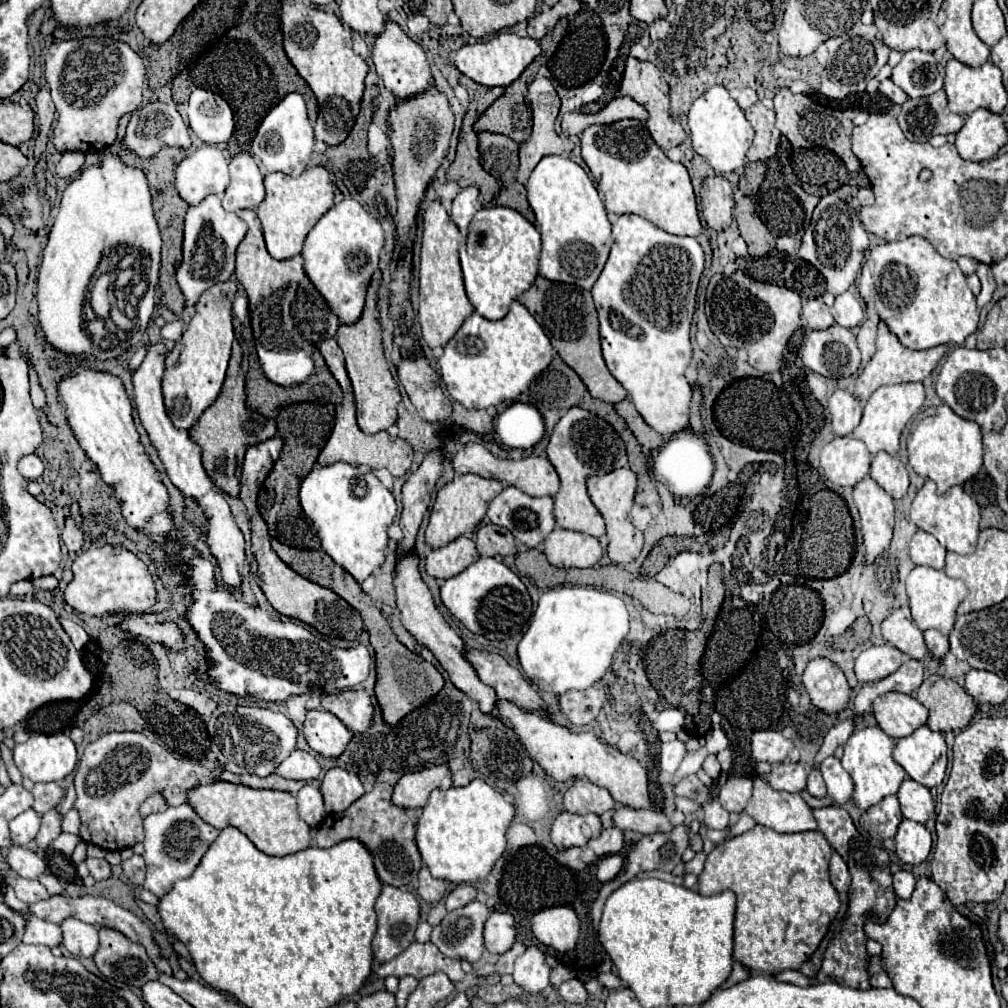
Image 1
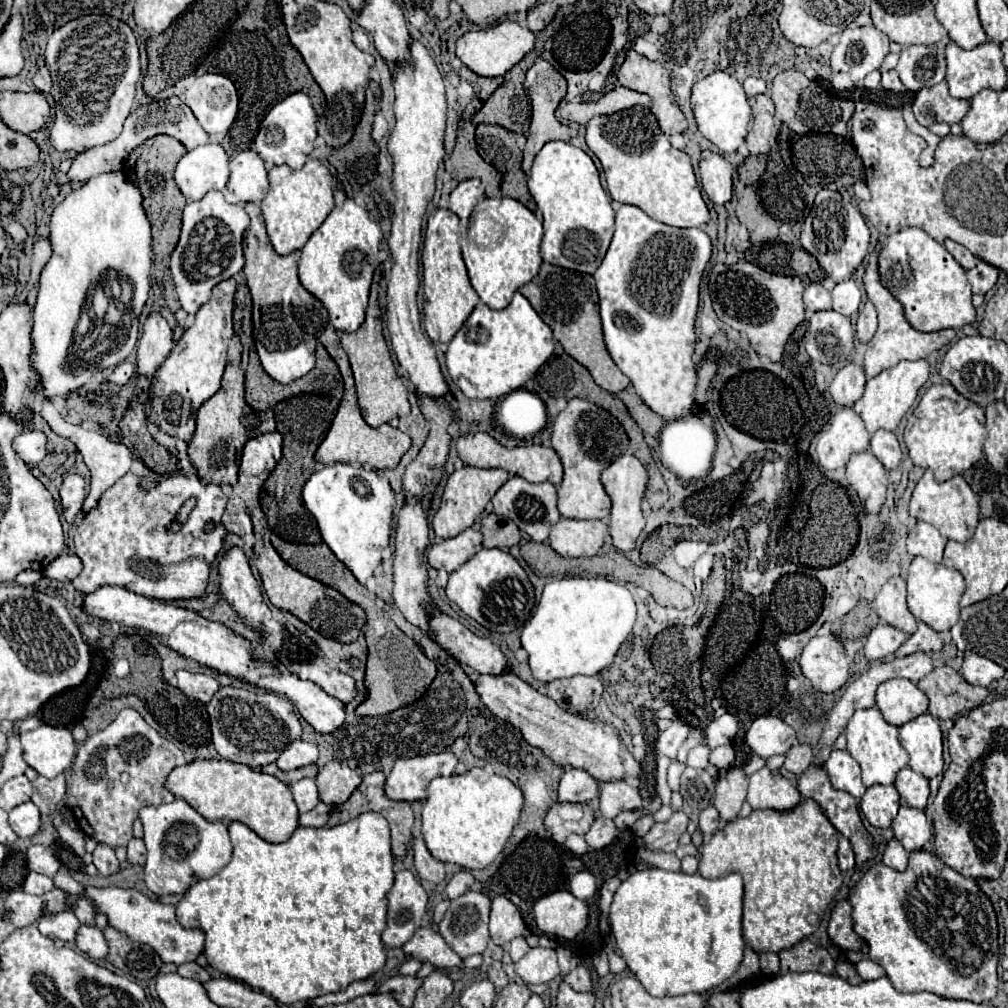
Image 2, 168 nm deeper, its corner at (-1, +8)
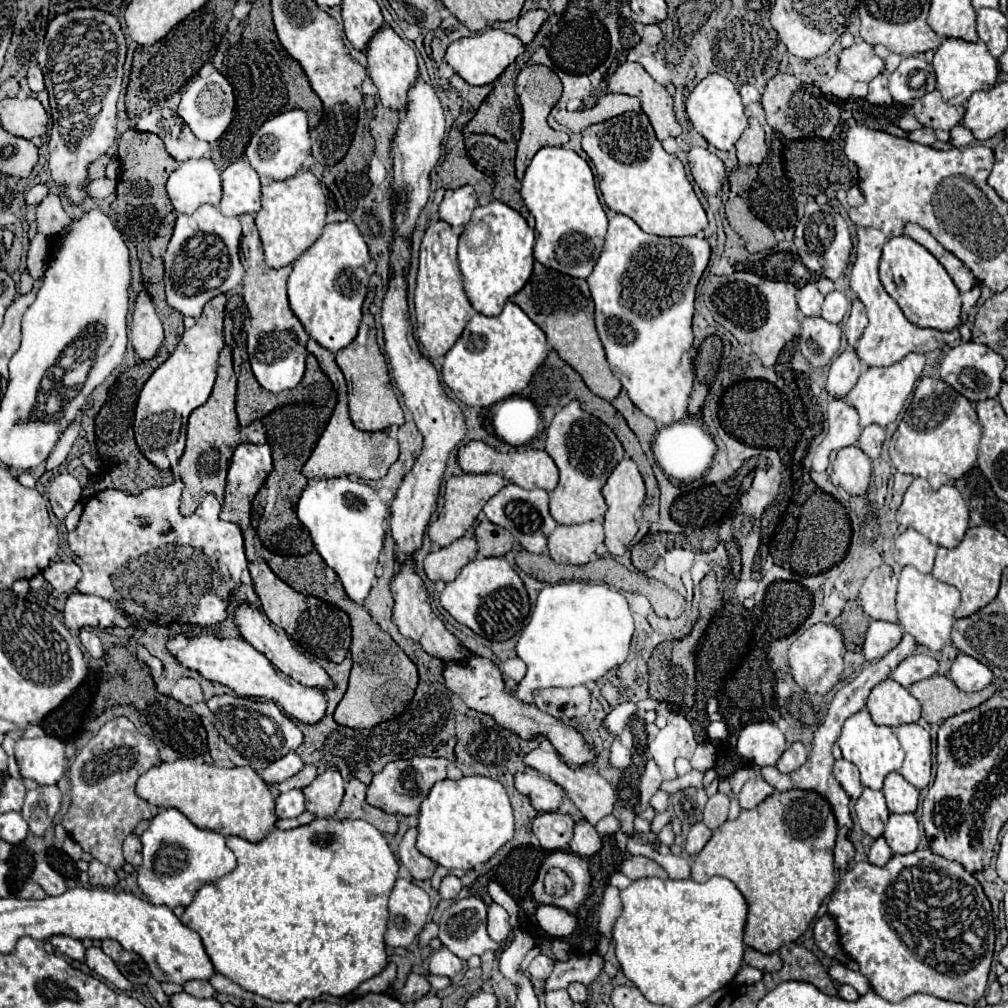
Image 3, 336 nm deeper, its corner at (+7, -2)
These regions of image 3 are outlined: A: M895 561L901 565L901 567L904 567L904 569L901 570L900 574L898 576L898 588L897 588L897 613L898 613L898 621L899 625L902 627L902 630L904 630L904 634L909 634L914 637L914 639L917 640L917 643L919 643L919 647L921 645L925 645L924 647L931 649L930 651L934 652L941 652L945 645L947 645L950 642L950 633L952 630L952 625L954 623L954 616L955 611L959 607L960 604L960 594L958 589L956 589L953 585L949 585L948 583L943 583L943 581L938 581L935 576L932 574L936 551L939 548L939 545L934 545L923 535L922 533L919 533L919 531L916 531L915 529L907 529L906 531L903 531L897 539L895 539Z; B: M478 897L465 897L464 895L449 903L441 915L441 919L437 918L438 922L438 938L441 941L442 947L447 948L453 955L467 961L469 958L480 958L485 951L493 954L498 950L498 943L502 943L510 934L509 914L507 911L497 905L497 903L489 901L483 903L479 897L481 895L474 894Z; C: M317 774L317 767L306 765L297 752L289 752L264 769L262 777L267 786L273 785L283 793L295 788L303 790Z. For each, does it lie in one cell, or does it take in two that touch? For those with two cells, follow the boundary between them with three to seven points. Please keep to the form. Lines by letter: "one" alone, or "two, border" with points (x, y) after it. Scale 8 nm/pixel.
A: two, border (904, 567), (907, 564), (912, 564), (920, 572), (931, 574)
B: two, border (488, 903), (486, 933), (497, 943)
C: two, border (305, 763), (295, 774), (271, 784)

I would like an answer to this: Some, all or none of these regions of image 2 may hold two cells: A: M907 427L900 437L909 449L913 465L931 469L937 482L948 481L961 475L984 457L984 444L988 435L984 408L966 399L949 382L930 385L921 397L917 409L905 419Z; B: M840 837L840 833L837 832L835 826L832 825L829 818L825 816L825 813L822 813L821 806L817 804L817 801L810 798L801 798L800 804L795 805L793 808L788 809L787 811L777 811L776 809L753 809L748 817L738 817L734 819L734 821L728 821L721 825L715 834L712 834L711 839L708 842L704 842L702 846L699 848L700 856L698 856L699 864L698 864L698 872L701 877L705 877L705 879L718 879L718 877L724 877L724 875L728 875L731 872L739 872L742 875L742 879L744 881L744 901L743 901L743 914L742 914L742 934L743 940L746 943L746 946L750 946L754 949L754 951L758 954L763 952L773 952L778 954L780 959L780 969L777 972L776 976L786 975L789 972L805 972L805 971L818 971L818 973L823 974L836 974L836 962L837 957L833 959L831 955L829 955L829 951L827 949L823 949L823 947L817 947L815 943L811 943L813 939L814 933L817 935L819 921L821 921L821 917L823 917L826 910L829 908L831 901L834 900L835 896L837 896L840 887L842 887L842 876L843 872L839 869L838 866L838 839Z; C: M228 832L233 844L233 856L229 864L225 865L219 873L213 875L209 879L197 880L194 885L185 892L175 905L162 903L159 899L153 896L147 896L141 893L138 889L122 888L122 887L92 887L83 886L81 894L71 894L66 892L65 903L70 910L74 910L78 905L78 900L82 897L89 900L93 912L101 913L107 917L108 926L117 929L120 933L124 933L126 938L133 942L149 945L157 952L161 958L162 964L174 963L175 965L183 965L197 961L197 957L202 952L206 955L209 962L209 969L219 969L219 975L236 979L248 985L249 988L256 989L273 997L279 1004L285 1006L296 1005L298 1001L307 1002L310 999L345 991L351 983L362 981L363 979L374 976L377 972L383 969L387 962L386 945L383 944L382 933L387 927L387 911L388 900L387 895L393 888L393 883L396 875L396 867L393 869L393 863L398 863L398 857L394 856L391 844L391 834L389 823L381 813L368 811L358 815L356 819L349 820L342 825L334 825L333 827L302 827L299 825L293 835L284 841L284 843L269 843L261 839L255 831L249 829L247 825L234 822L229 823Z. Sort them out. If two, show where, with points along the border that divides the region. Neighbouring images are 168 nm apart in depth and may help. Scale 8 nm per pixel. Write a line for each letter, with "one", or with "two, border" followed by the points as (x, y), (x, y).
A: one
B: two, border (810, 938), (805, 937), (777, 953)
C: two, border (176, 906), (175, 916), (184, 926), (198, 927), (203, 931), (204, 951)

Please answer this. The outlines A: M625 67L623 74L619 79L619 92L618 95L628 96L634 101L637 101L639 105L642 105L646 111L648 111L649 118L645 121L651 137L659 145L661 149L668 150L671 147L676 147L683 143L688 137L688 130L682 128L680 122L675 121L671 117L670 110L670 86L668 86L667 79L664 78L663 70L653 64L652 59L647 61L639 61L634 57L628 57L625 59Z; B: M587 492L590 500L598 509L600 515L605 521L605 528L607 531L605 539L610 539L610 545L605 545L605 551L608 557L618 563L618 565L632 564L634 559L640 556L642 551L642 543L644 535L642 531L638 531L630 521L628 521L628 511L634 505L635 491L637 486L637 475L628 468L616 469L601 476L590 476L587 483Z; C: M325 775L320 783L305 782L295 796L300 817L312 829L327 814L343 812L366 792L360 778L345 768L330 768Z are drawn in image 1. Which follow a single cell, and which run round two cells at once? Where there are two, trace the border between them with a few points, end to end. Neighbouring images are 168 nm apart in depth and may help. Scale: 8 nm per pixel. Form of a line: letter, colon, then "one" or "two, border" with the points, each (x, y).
A: one
B: one
C: two, border (318, 783), (324, 809), (327, 813)

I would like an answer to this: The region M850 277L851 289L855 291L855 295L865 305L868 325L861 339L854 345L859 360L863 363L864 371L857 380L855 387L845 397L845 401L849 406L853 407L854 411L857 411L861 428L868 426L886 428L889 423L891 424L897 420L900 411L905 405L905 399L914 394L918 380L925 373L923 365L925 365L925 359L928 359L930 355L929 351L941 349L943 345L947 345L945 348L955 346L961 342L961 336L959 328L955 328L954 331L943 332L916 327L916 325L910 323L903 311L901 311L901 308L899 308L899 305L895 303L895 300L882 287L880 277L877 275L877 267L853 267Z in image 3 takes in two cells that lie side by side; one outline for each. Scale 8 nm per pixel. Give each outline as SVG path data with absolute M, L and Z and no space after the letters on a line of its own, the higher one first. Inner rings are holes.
M853 267L850 277L851 289L855 291L855 295L865 305L868 317L868 325L863 336L854 345L864 368L891 367L894 363L900 363L906 355L918 353L929 356L929 351L933 351L933 349L941 349L943 345L947 345L945 348L949 348L961 342L959 328L955 328L954 331L943 332L916 327L910 323L899 305L882 287L880 277L877 275L877 267Z
M912 353L906 355L900 363L894 363L891 367L864 368L857 384L845 397L846 403L853 407L854 411L857 411L861 428L868 426L886 428L889 423L891 424L897 420L905 405L905 399L914 394L918 380L925 373L923 371L925 359L928 359L926 354Z

